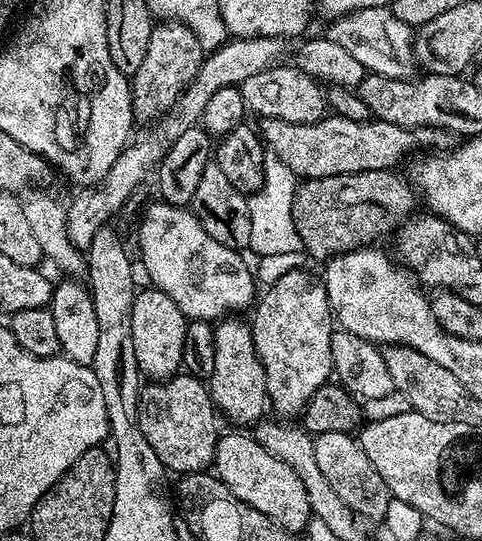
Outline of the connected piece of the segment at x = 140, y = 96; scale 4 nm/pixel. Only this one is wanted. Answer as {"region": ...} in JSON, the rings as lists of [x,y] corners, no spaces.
{"region":[[[163,20],[155,24],[148,52],[140,67],[132,74],[130,101],[134,105],[134,119],[138,123],[154,123],[178,101],[178,96],[190,86],[196,71],[202,65],[204,51],[187,25]]]}

